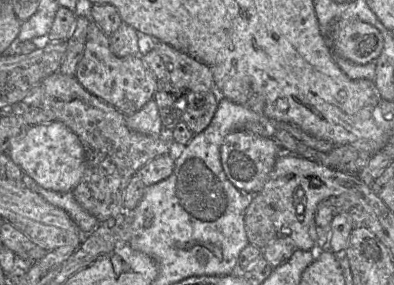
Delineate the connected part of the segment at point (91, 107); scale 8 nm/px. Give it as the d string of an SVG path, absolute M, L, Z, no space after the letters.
M60 71L44 78L41 85L43 96L40 108L46 113L52 113L54 121L62 122L74 132L84 148L84 172L80 182L72 190L75 200L85 211L96 217L99 222L118 215L124 210L123 199L130 179L150 160L169 153L174 141L172 131L163 130L160 135L151 136L130 130L126 125L126 115L89 93L75 77L63 75Z

